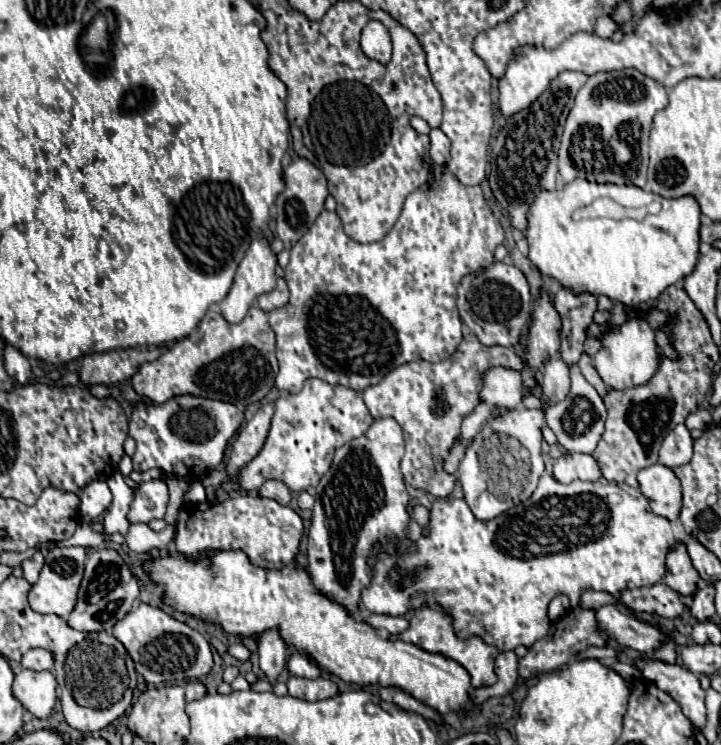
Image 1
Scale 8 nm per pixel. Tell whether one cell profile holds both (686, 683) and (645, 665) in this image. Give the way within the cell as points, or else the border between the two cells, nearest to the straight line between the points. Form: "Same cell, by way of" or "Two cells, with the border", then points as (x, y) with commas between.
Same cell, by way of (686, 679)

